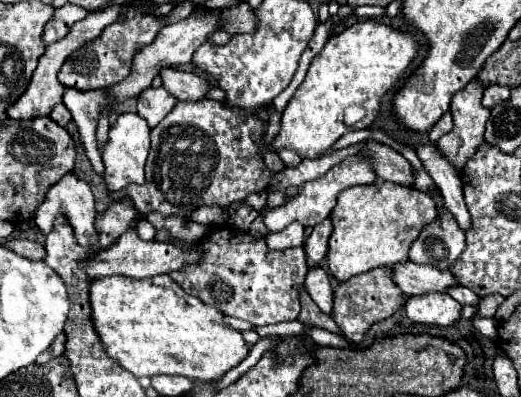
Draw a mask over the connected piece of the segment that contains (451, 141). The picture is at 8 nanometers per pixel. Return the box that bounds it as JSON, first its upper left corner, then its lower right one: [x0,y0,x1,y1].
[437,79,489,171]

